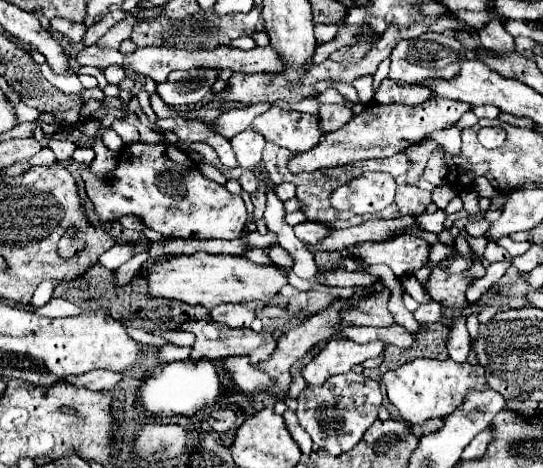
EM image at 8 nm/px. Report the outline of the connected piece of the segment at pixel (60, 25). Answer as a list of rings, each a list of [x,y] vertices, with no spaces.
[[[51,19],[51,29],[61,35],[67,35],[75,43],[83,43],[83,37],[87,31],[87,27],[83,23],[73,23],[67,19]]]

